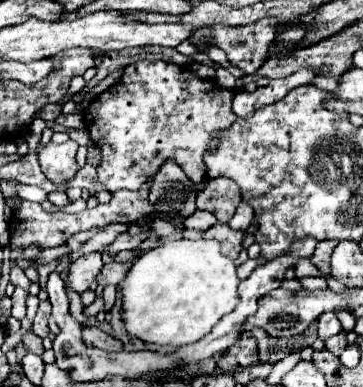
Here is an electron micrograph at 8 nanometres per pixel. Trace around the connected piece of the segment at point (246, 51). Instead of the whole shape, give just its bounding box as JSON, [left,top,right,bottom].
[191,17,279,73]

